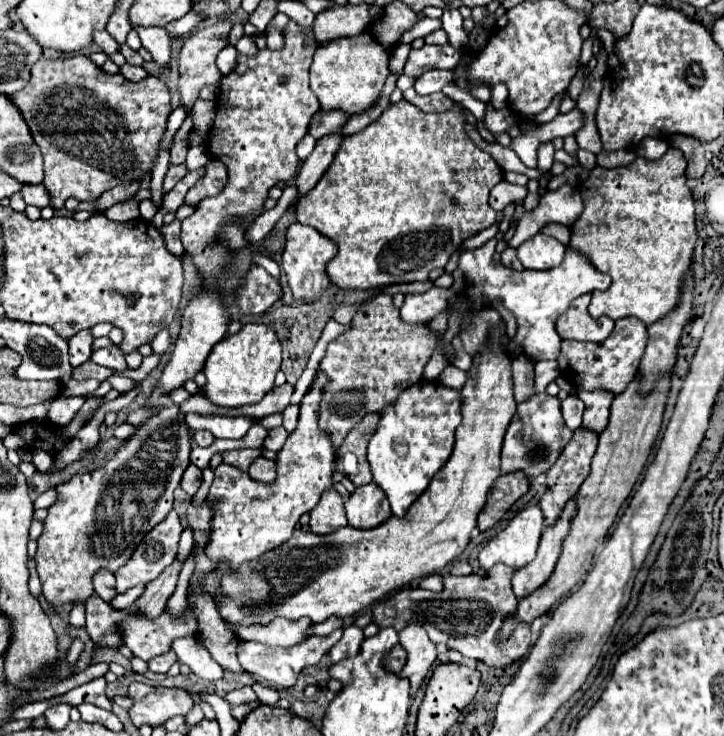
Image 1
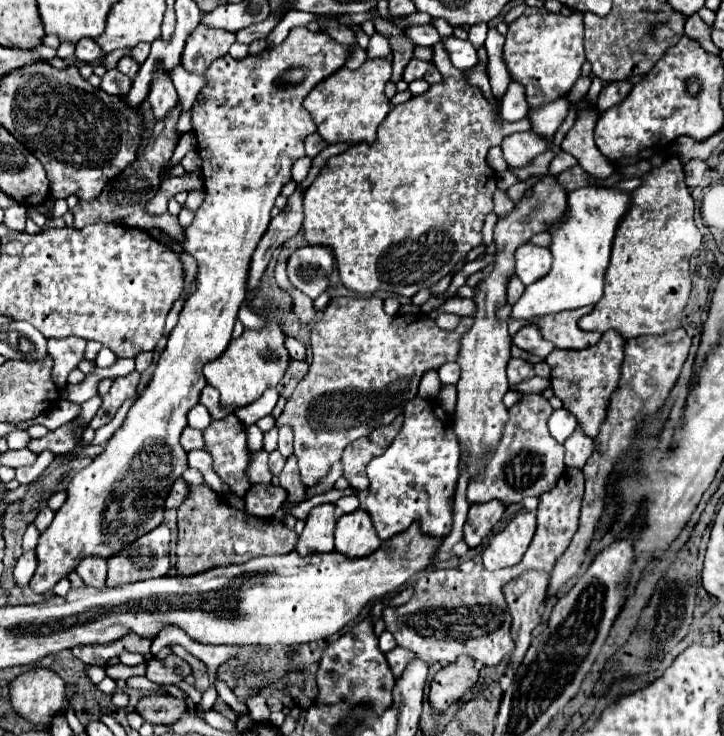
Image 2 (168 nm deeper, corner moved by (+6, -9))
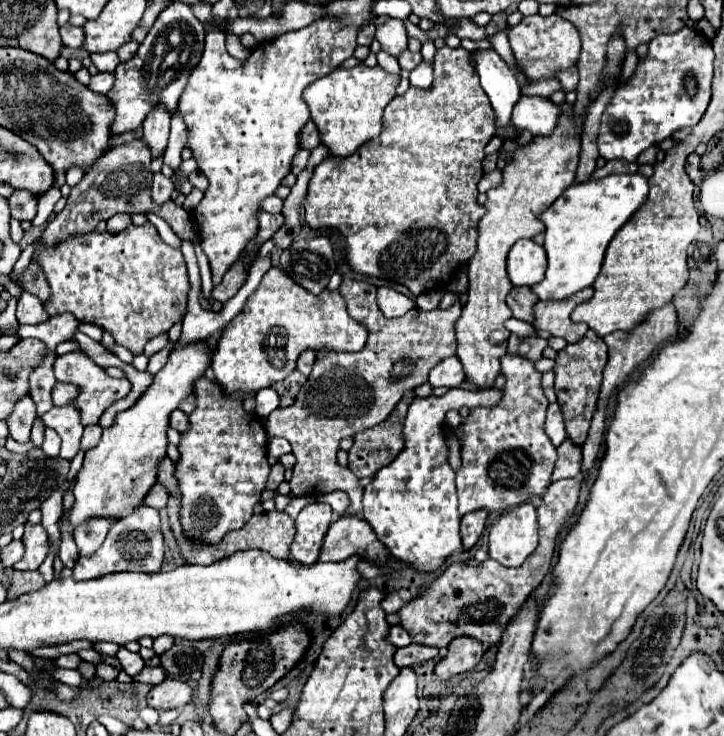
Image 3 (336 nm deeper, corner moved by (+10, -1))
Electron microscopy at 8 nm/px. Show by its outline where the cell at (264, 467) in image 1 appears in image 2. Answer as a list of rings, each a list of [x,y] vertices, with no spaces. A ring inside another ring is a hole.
[[[255,484],[253,490],[249,490],[245,496],[245,510],[251,516],[271,518],[277,514],[277,510],[281,508],[286,498],[287,492],[281,486]]]

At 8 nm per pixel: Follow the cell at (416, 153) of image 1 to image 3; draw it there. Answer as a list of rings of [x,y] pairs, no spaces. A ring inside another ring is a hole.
[[[443,46],[437,50],[435,54],[435,80],[431,88],[409,88],[403,96],[395,96],[385,112],[383,112],[383,130],[381,134],[363,144],[355,154],[345,156],[345,158],[325,158],[313,172],[311,180],[309,180],[309,192],[307,198],[303,202],[305,206],[305,220],[311,228],[315,226],[333,226],[335,230],[339,230],[345,236],[347,242],[347,252],[345,252],[345,260],[351,266],[351,270],[355,274],[363,274],[363,276],[375,276],[375,278],[383,278],[395,284],[403,284],[407,286],[415,296],[419,296],[423,290],[431,290],[431,288],[443,288],[447,282],[451,282],[451,278],[457,274],[459,264],[467,262],[473,254],[475,254],[475,242],[477,242],[477,224],[481,220],[481,216],[485,214],[485,208],[477,204],[477,184],[483,176],[483,158],[485,152],[483,148],[487,146],[487,142],[495,136],[495,110],[485,94],[485,90],[479,84],[477,72],[473,70],[473,66],[469,66],[469,52],[465,48],[449,48]]]

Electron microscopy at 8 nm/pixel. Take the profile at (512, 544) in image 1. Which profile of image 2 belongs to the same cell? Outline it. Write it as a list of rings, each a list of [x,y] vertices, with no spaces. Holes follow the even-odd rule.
[[[517,514],[501,532],[493,536],[489,546],[483,550],[483,564],[487,570],[501,570],[521,562],[535,534],[535,514]]]

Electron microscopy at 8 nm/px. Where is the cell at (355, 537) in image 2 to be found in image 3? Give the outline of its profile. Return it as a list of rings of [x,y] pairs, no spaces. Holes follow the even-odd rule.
[[[347,514],[329,526],[319,560],[339,562],[353,554],[359,554],[367,560],[375,560],[379,564],[387,560],[387,550],[373,534],[369,522],[361,520],[357,514]]]

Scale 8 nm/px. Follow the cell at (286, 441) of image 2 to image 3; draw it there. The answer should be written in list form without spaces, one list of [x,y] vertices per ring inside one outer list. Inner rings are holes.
[[[273,438],[267,446],[267,456],[269,458],[281,458],[287,452],[291,452],[291,444],[285,438]]]

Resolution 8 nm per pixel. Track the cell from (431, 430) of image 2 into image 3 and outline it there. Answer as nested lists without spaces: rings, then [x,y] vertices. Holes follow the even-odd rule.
[[[451,388],[443,396],[415,396],[403,424],[405,448],[397,458],[383,466],[363,492],[363,516],[375,530],[377,538],[387,550],[407,564],[413,564],[419,572],[437,570],[447,556],[461,546],[455,494],[455,472],[449,464],[447,446],[447,424],[445,414],[451,408],[475,408],[495,406],[503,392],[499,388],[473,392],[465,388]]]

